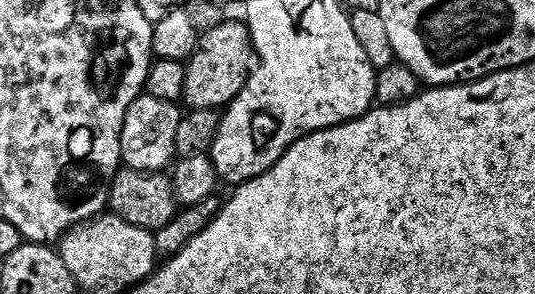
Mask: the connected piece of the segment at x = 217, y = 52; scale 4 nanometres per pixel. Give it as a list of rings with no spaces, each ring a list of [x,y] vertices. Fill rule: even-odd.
[[[244,21],[221,22],[219,28],[200,35],[197,50],[186,65],[184,105],[189,110],[217,110],[228,106],[243,92],[254,65],[253,37],[249,35],[248,25]]]

